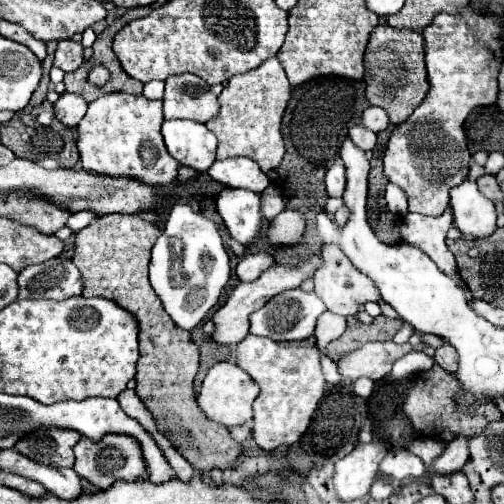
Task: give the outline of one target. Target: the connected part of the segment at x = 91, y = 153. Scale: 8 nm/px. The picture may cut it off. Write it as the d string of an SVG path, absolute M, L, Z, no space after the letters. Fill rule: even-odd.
M125 92L103 94L89 104L87 114L77 126L77 148L81 154L83 170L103 176L125 176L151 186L169 184L177 176L179 162L171 154L167 154L161 136L161 122L161 100L149 100L145 96Z

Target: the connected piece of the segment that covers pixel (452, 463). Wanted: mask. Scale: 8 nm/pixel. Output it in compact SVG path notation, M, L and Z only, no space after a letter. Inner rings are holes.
M453 438L443 454L429 468L429 474L453 474L463 468L469 458L469 438Z

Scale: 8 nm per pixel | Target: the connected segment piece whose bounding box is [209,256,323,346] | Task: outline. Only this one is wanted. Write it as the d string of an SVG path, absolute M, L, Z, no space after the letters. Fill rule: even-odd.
M313 256L309 258L307 262L303 262L301 266L283 266L283 264L273 264L269 270L265 270L257 280L253 282L241 282L233 292L231 296L227 298L227 302L215 312L215 316L211 318L211 322L215 324L215 330L213 334L209 334L209 338L217 344L223 344L223 346L235 346L239 344L247 334L249 334L249 314L259 310L267 300L271 300L273 296L285 292L285 290L293 290L293 288L299 288L299 284L307 278L313 276L313 272L321 266L323 258L321 256Z

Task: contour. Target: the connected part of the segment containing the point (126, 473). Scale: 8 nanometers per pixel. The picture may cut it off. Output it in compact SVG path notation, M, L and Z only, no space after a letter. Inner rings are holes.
M105 434L101 442L89 442L89 438L81 438L73 450L75 472L101 490L109 488L115 480L133 482L145 474L145 458L141 458L141 446L137 446L135 438L127 438L123 434Z

